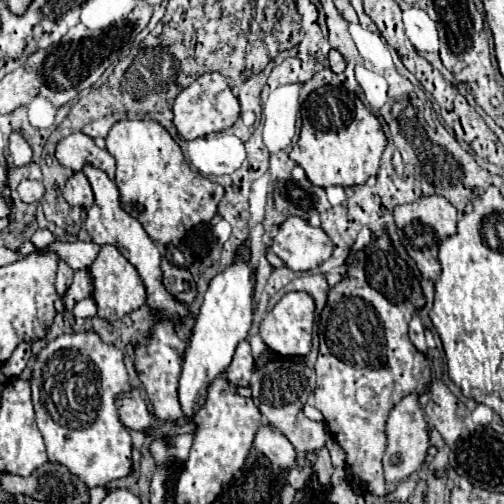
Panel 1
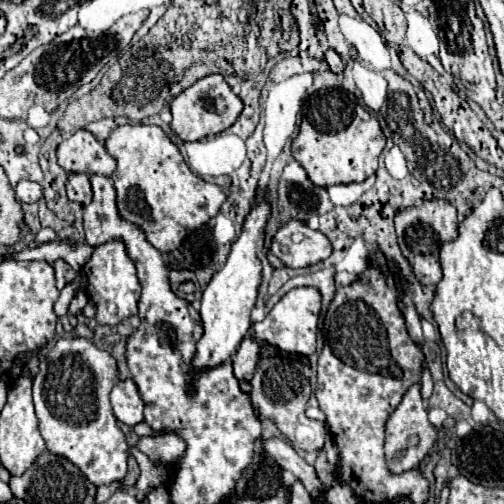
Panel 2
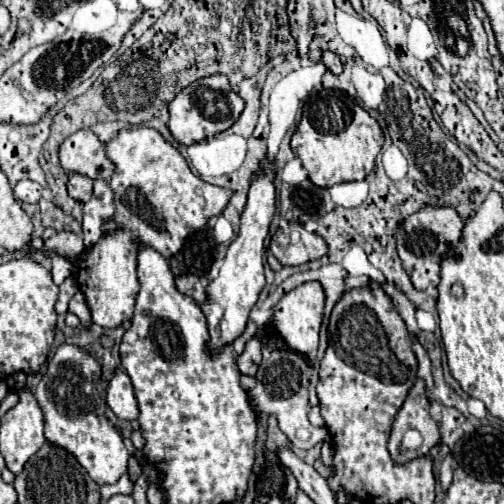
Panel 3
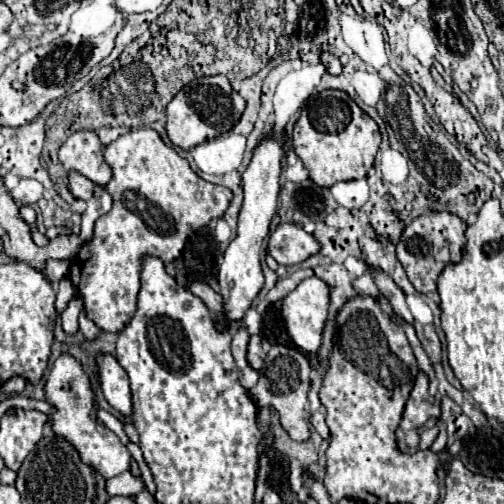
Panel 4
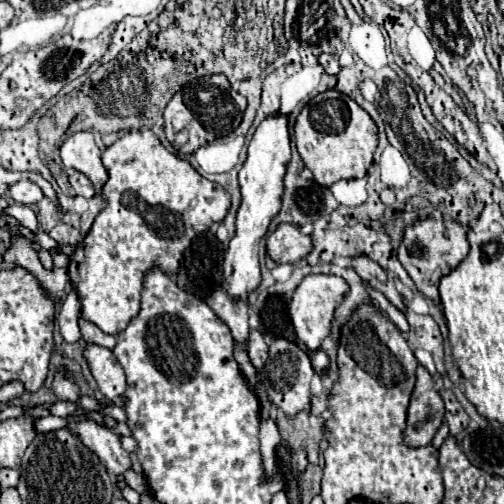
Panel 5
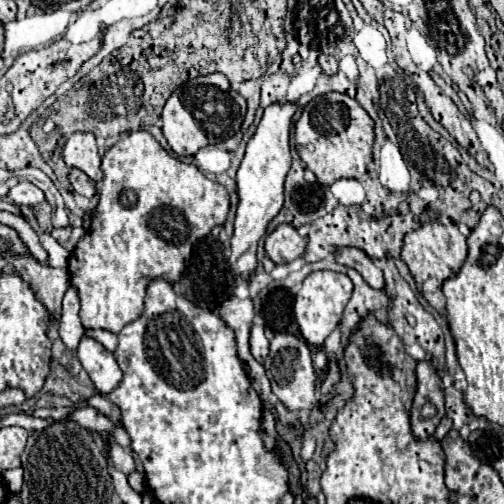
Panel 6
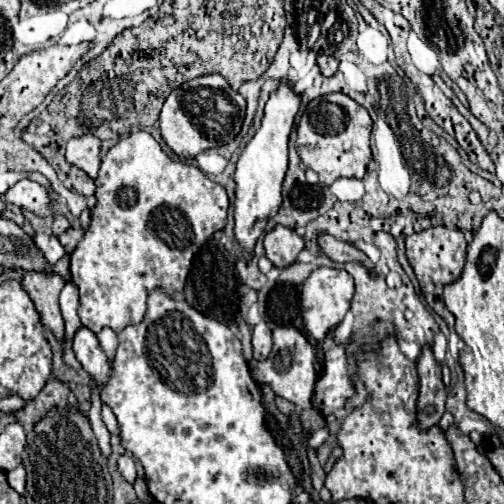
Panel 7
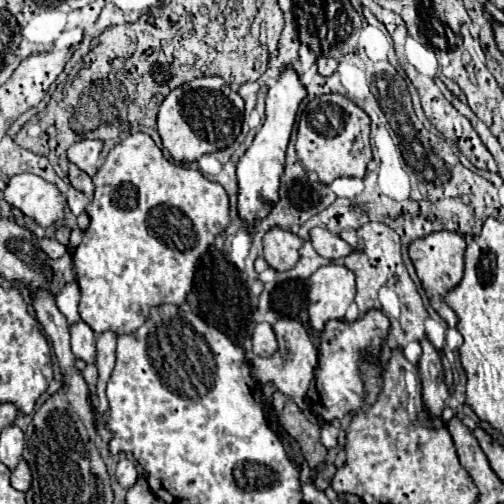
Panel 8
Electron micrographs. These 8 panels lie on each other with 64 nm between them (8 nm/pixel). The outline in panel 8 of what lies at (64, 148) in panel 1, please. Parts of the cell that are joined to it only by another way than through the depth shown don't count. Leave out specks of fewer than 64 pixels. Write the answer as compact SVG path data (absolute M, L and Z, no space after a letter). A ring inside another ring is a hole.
M82 140L82 142L76 142L76 144L70 146L68 160L74 162L88 176L94 176L98 172L100 150L102 150L102 142L100 140Z

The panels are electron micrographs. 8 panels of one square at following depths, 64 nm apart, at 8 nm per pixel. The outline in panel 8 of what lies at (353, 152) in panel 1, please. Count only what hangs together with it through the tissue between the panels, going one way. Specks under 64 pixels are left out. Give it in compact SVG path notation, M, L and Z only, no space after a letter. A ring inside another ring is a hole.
M324 94L308 102L300 116L296 154L306 172L316 172L322 184L332 184L340 176L362 178L372 158L370 118L342 94Z

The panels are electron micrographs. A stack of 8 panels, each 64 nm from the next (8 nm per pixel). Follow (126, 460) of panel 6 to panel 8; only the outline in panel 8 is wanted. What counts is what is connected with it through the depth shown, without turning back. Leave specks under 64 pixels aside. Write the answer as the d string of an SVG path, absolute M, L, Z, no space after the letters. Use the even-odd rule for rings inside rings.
M118 462L118 468L116 468L116 480L124 486L124 488L132 488L132 484L136 484L138 480L138 472L134 468L132 462Z

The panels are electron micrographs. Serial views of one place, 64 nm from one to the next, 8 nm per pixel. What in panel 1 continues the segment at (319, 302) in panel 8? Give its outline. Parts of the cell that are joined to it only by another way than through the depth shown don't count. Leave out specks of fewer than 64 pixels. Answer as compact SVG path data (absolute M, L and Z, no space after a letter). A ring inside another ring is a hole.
M288 292L280 298L280 302L266 314L260 322L260 338L278 354L284 356L308 356L312 346L312 328L314 328L314 298L308 292Z

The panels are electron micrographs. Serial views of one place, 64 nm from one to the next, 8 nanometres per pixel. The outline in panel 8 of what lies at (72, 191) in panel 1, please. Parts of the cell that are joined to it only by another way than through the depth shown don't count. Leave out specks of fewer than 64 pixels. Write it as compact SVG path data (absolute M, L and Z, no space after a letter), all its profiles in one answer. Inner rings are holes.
M70 164L68 180L70 180L70 184L72 184L76 190L80 190L80 192L84 192L84 194L92 194L92 192L94 192L92 178L90 178L86 172L82 172L80 168L76 168L76 164Z

